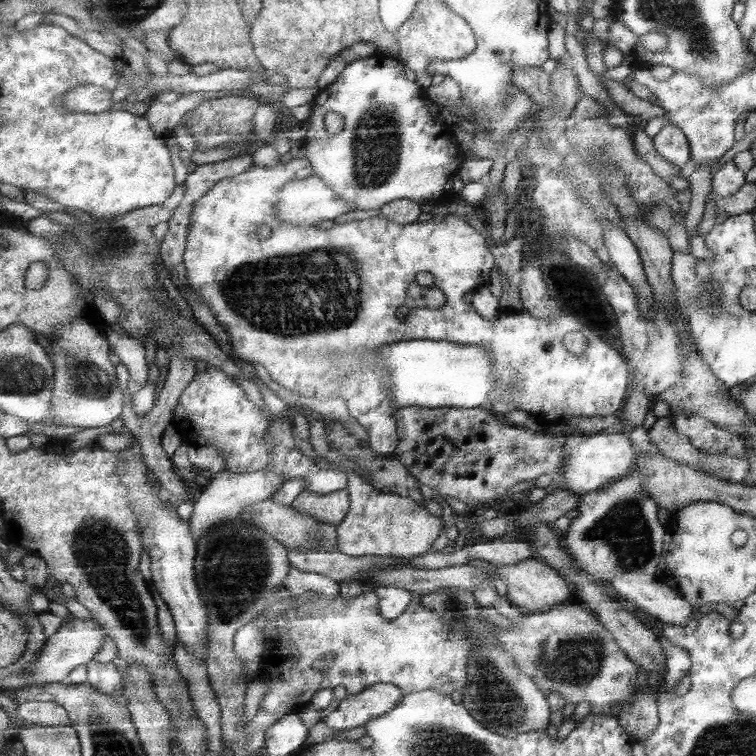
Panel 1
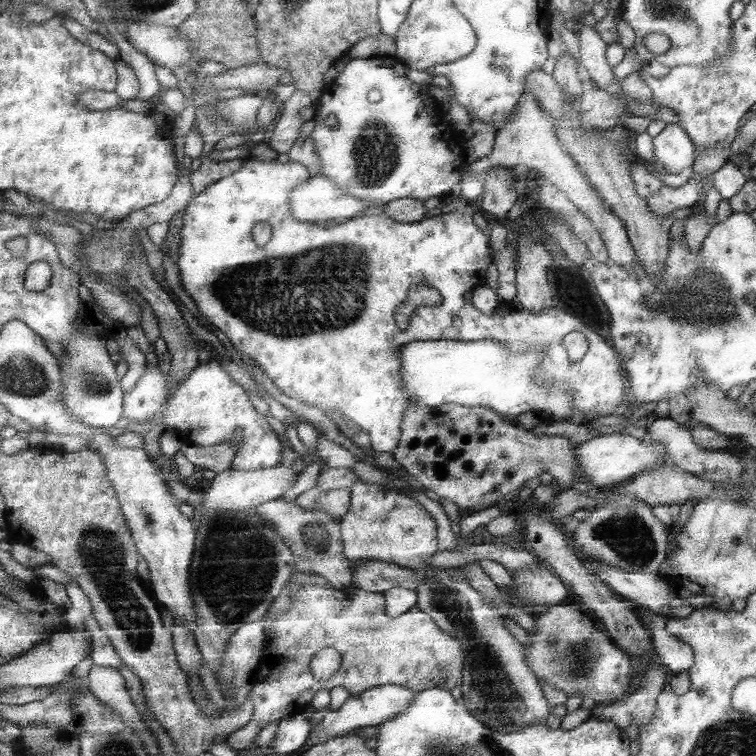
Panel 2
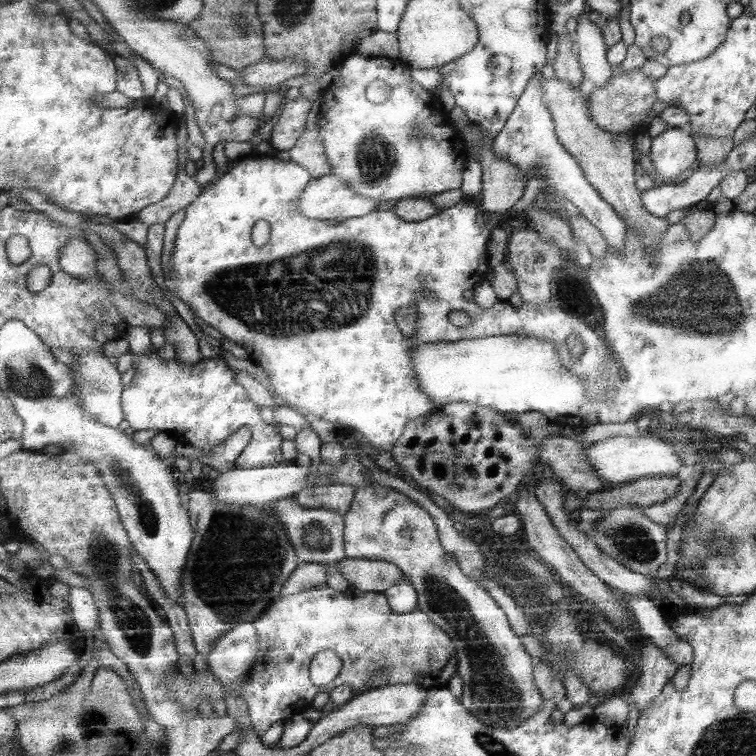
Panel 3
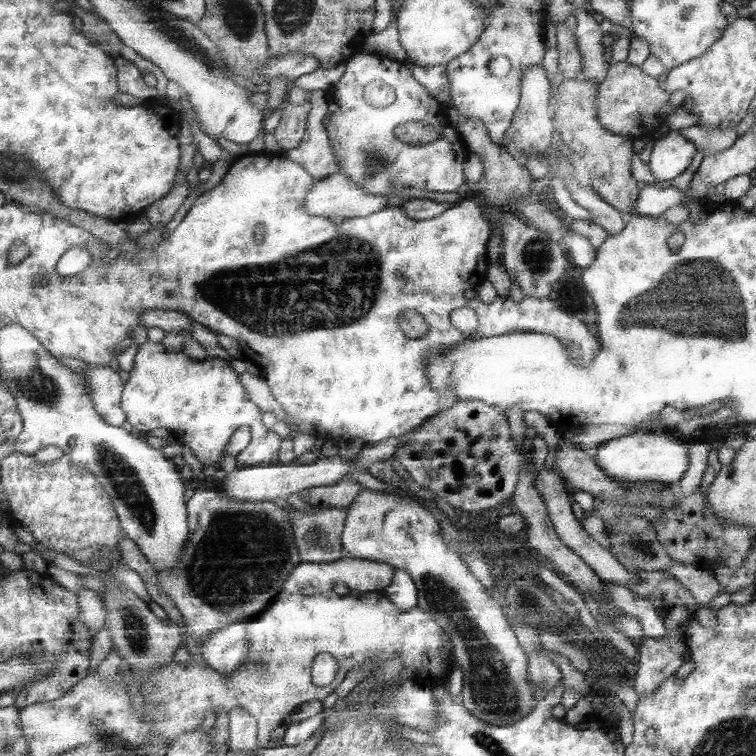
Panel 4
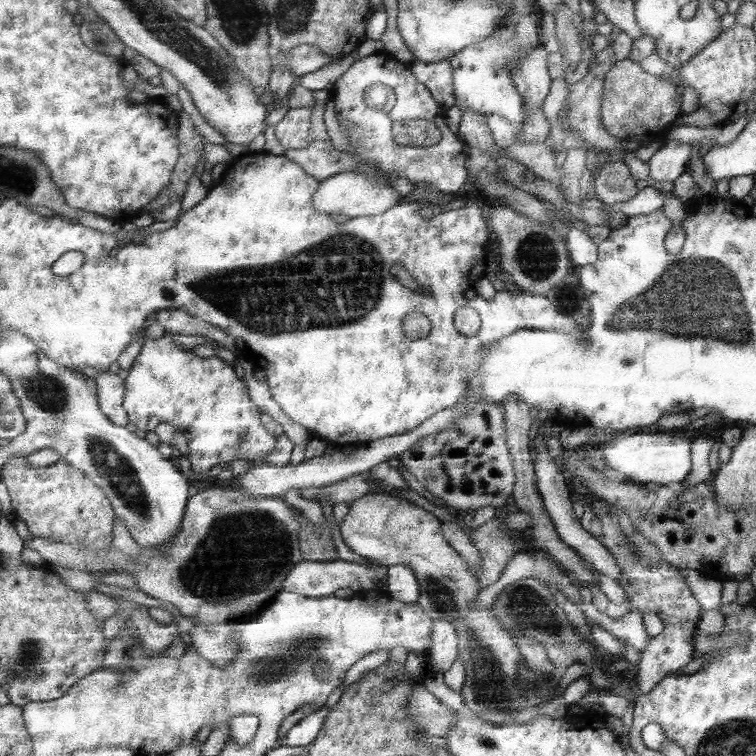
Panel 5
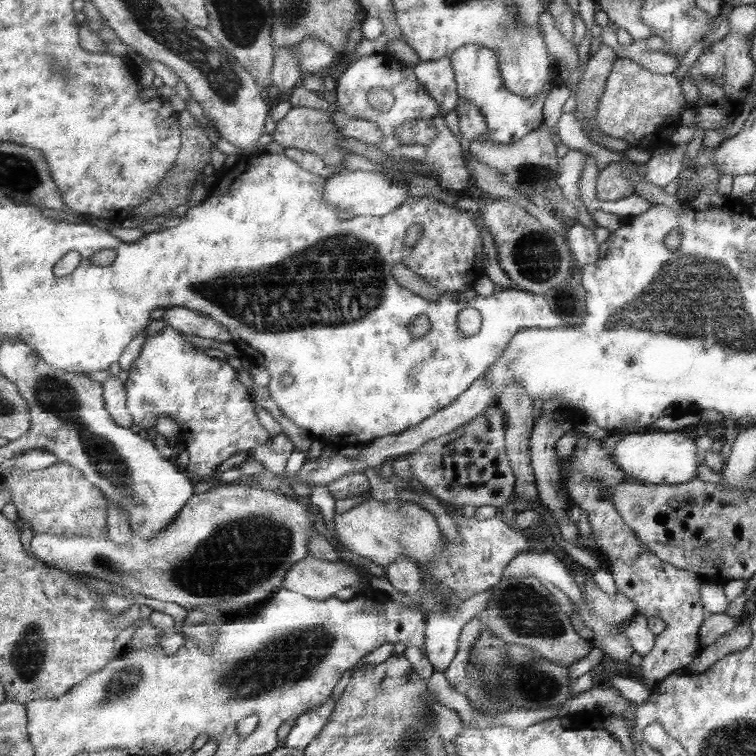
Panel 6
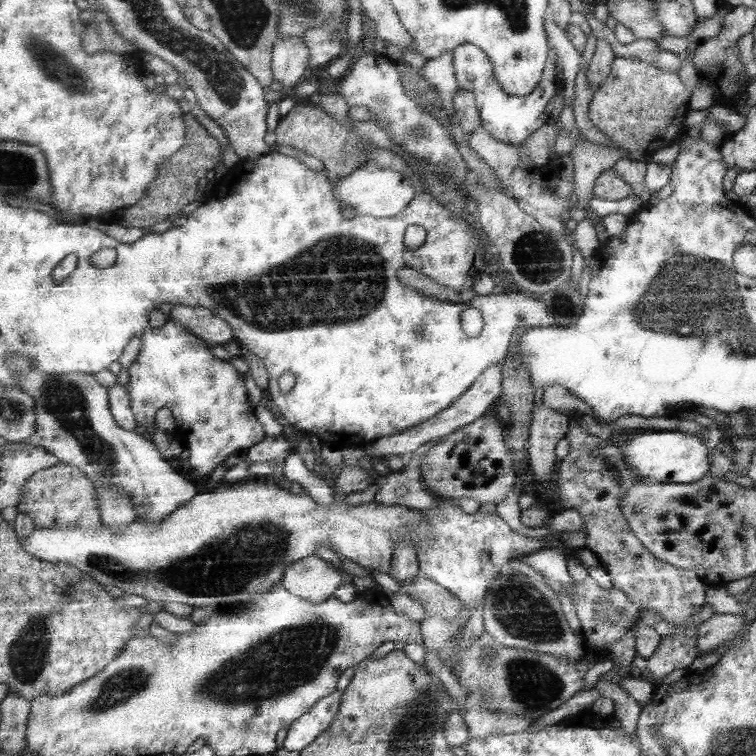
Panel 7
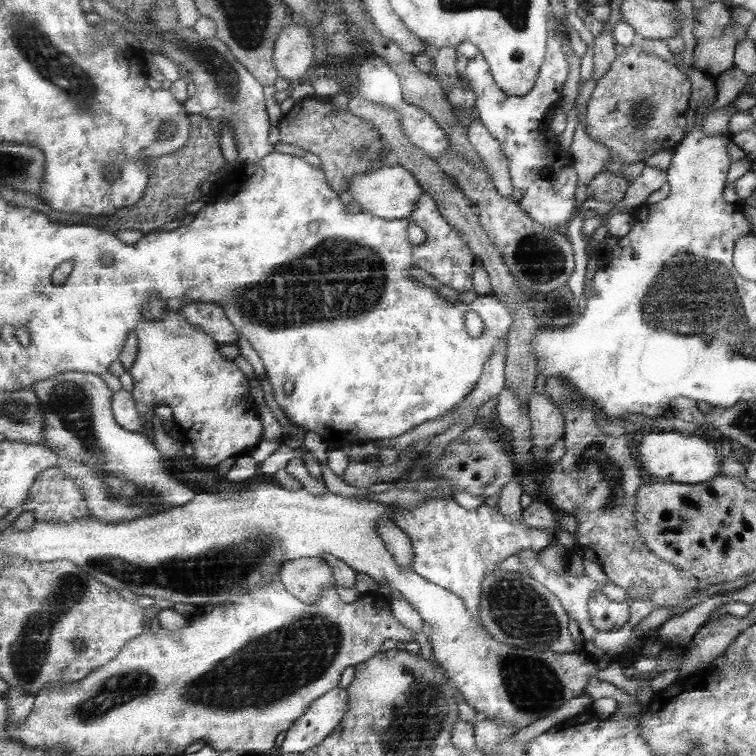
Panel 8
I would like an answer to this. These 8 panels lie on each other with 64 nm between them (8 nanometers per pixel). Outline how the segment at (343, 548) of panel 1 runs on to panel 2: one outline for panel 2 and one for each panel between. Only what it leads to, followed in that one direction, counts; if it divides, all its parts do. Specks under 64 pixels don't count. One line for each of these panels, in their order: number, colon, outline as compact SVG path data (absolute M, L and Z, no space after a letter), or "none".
2: M357 482L353 488L353 504L341 522L345 556L351 560L375 560L399 564L409 570L425 572L427 582L417 590L417 606L437 620L437 624L459 638L465 648L465 682L461 686L463 704L489 728L497 732L519 732L545 722L553 706L545 696L539 676L529 668L523 644L505 628L505 616L495 610L473 586L453 578L457 568L439 568L431 560L437 550L437 524L431 514L411 496L391 490L383 484Z

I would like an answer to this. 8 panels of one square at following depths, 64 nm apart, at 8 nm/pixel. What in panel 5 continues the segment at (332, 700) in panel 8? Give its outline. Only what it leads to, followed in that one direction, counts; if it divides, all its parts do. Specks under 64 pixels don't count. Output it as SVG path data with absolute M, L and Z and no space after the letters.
M323 706L317 712L313 712L311 716L303 718L299 724L295 724L289 730L289 734L283 738L283 744L293 746L293 748L295 746L311 746L321 736L321 730L325 728L329 714L331 714L331 708Z

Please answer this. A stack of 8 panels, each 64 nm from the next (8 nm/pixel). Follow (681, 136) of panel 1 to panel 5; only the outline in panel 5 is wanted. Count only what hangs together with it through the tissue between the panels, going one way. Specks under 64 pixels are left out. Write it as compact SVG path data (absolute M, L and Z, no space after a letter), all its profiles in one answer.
M667 140L649 160L653 182L673 182L677 180L689 166L693 154L691 144L683 144L677 140Z

